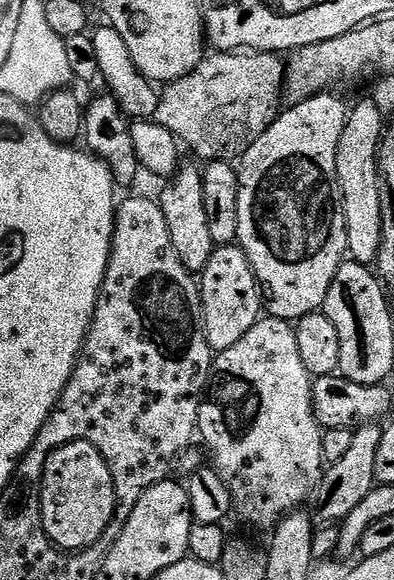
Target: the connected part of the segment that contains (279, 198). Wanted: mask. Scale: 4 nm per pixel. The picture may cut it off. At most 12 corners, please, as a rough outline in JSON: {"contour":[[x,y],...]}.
{"contour":[[324,91],[238,162],[237,244],[266,312],[322,310],[348,256]]}

